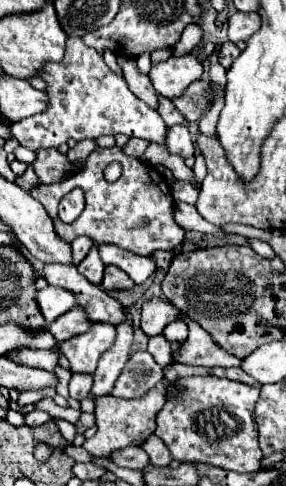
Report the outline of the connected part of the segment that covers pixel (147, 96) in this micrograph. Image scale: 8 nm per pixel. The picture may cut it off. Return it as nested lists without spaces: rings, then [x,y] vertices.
[[[119,56],[117,62],[119,62],[121,70],[123,70],[123,78],[125,78],[125,82],[129,84],[129,90],[131,90],[137,98],[141,98],[147,106],[151,106],[153,110],[157,110],[157,106],[159,106],[159,94],[157,94],[155,88],[151,86],[151,78],[145,76],[145,74],[141,74],[141,72],[137,70],[135,60],[131,60],[131,58]]]

